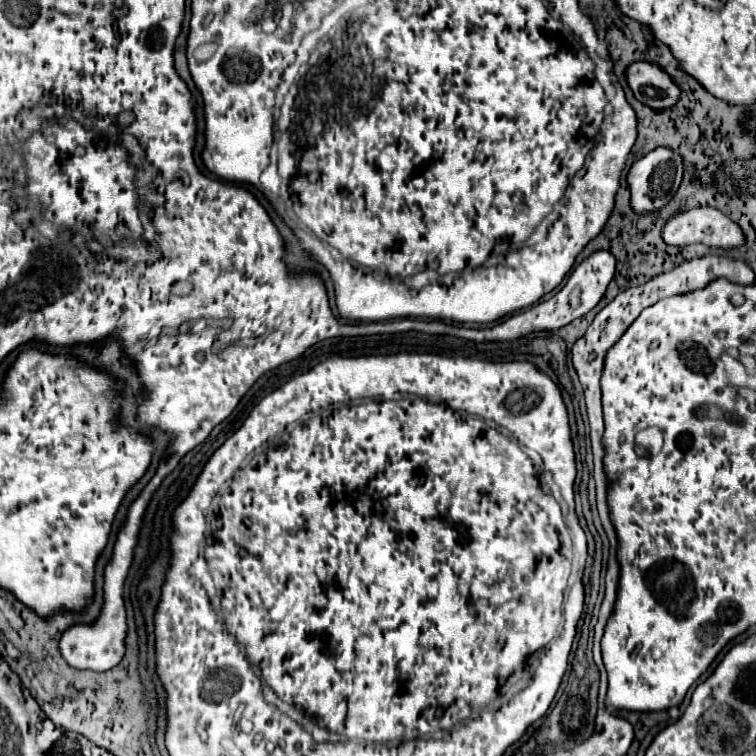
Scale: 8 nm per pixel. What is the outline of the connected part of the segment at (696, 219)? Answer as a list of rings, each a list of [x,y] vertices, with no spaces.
[[[694,208],[674,214],[662,230],[662,240],[670,246],[702,242],[708,246],[732,248],[744,242],[744,234],[726,214],[716,208]]]

